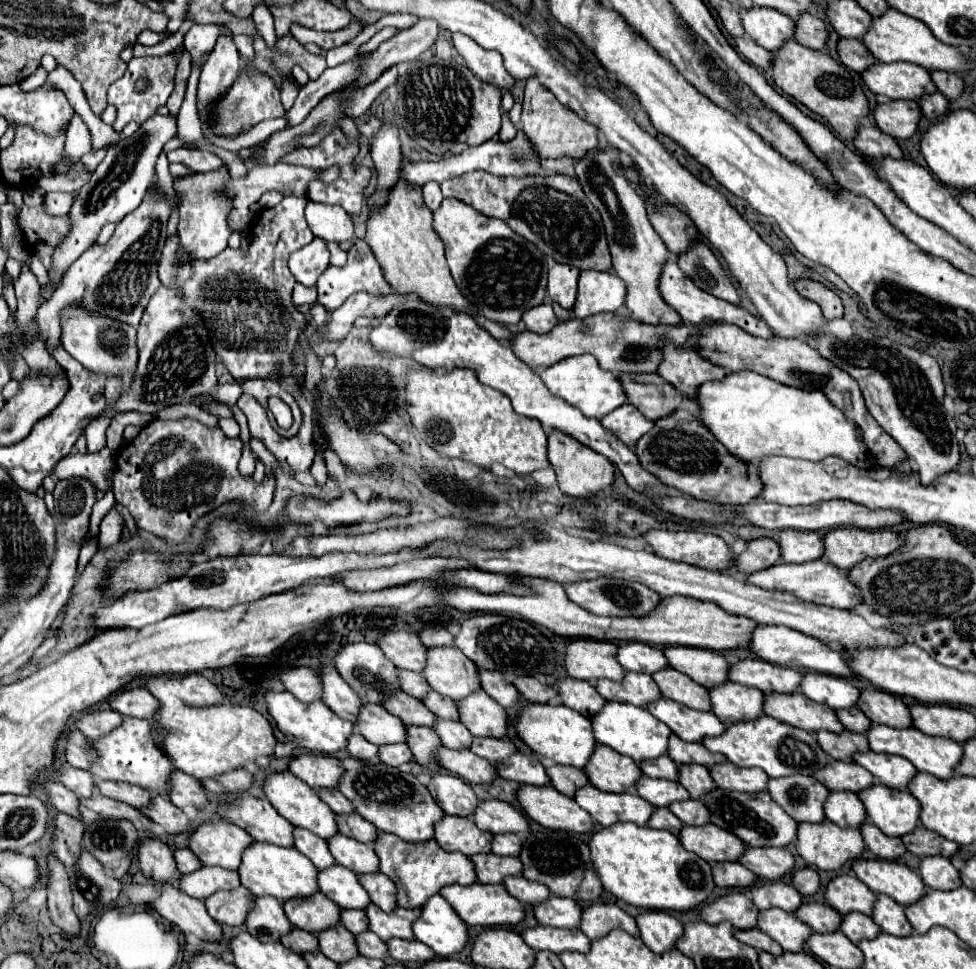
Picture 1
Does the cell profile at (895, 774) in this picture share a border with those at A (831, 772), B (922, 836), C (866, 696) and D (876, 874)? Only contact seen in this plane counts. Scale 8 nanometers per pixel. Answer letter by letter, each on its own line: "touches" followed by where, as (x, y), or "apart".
A: touches (865, 769)
B: apart
C: apart
D: apart

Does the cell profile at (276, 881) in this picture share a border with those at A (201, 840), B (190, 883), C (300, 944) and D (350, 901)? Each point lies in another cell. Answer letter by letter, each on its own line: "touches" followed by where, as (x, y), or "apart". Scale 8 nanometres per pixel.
A: touches (242, 854)
B: touches (239, 877)
C: apart
D: touches (316, 881)

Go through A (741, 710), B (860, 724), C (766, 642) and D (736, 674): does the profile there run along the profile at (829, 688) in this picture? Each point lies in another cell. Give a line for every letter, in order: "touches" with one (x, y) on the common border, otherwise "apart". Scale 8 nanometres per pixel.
A: apart
B: touches (845, 708)
C: touches (827, 674)
D: touches (800, 681)

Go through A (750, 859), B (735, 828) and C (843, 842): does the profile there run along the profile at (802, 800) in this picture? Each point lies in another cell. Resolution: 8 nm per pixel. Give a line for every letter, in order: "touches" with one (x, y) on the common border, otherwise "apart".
A: apart
B: touches (780, 806)
C: touches (811, 822)

